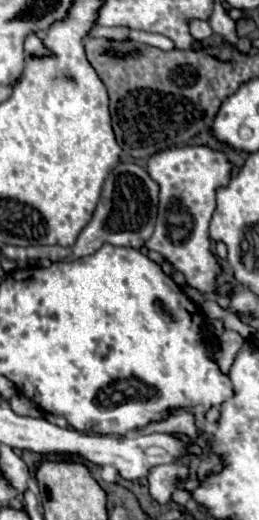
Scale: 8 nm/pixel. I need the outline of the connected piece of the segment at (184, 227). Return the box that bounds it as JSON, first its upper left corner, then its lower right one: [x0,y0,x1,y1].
[146,146,232,290]

